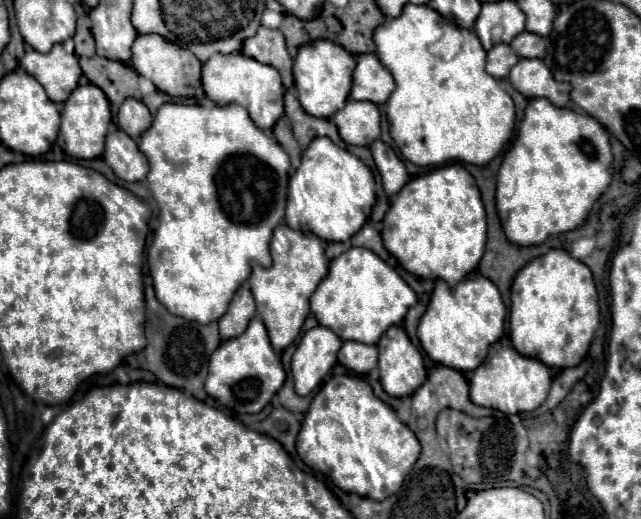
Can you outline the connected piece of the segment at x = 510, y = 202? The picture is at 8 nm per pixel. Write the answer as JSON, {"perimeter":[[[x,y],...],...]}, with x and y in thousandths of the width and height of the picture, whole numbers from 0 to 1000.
{"perimeter":[[[828,189],[800,281],[788,297],[775,331],[772,385],[791,462],[807,474],[838,474],[863,451],[888,447],[910,435],[928,385],[947,366],[956,347],[950,335],[953,316],[956,293],[950,277],[950,258],[925,224],[903,220],[885,208],[869,208],[853,189]]]}

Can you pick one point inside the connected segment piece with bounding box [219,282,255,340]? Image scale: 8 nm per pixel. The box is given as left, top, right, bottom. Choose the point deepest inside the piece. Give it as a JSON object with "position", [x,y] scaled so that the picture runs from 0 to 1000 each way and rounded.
{"position":[378,593]}

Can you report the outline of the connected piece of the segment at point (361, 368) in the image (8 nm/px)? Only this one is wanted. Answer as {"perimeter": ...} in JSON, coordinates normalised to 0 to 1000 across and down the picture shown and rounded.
{"perimeter":[[[535,659],[529,697],[554,721],[576,721],[588,709],[588,671],[566,659]]]}

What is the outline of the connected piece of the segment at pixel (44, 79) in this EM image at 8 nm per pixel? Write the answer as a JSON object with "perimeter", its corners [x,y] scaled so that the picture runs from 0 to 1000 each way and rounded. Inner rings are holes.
{"perimeter":[[[86,85],[73,104],[45,92],[33,116],[33,131],[48,143],[70,170],[76,193],[89,200],[108,189],[126,150],[117,104],[105,104],[95,85]]]}

